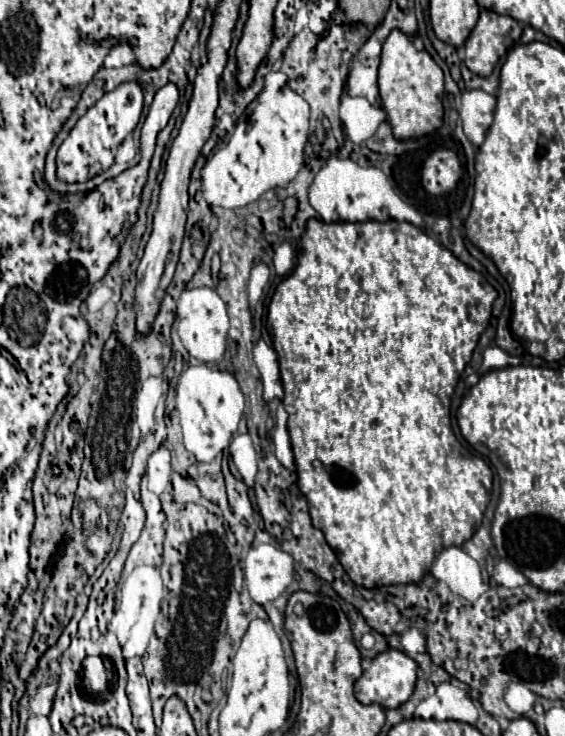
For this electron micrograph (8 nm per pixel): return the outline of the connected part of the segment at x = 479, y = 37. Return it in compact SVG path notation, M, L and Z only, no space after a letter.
M482 9L478 23L464 45L466 67L480 77L488 77L498 63L500 53L508 51L520 39L520 35L522 25L516 19Z

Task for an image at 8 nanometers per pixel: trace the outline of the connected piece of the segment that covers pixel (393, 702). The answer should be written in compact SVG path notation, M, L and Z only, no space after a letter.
M386 649L372 659L370 667L356 681L356 685L354 685L356 699L364 705L378 703L386 709L394 709L394 707L402 705L404 701L408 701L408 697L412 695L414 685L416 685L416 671L418 671L418 665L406 653L402 653L398 649Z

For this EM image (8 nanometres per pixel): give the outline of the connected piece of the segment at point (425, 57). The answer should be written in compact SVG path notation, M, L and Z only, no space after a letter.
M392 29L382 47L382 61L378 71L378 89L382 107L388 115L396 139L422 137L436 131L442 125L442 97L444 97L444 75L436 61L426 51L418 51L410 37L400 29Z

